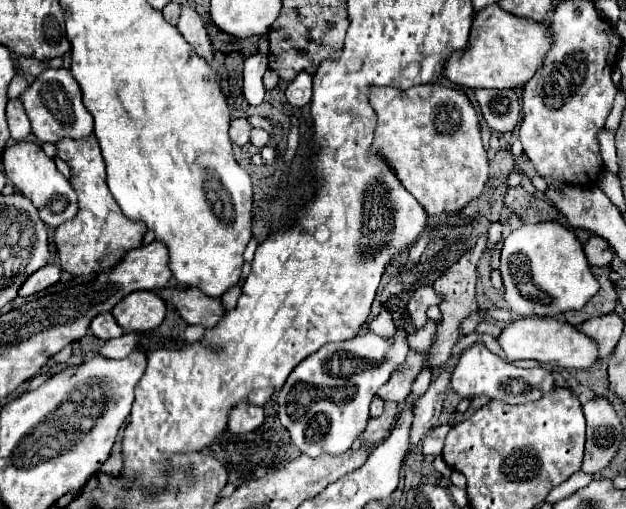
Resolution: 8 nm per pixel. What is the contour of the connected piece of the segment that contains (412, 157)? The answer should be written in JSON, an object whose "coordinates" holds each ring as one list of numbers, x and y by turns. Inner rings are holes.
{"coordinates":[[415,85,407,91,393,87,375,87,375,115,379,127,373,149,377,149,395,169,403,187,425,207,427,215,443,215,463,209,471,199,479,197,489,179,489,159,481,141,479,115,469,97,459,89,445,85]]}

